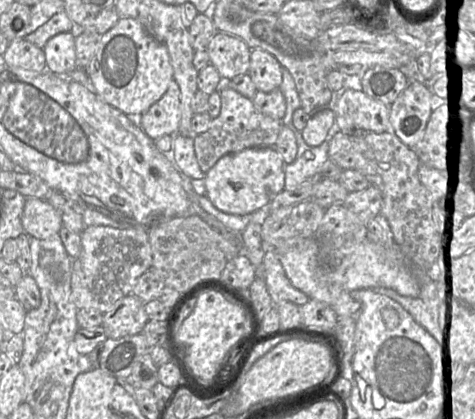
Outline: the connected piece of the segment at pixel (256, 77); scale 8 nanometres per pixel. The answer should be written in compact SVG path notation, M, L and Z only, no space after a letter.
M251 49L250 65L247 72L257 91L270 92L279 88L283 67L270 53L262 49Z

